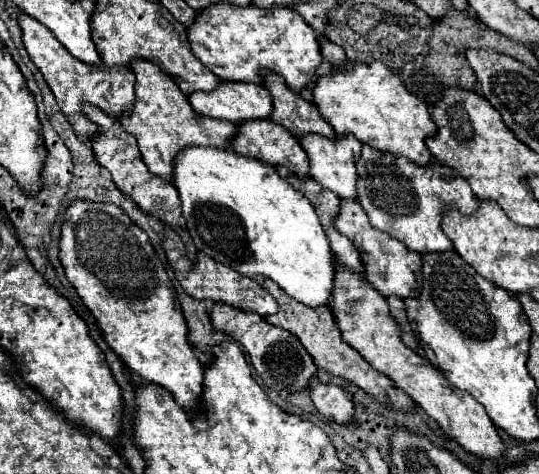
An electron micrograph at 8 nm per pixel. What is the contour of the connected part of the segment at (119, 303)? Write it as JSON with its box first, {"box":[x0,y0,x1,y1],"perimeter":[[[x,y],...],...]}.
{"box":[60,201,204,409],"perimeter":[[[76,201],[68,205],[62,223],[60,235],[60,263],[66,271],[68,281],[78,291],[84,305],[96,317],[106,343],[112,351],[142,379],[160,383],[168,389],[176,403],[184,409],[198,409],[202,395],[202,379],[204,369],[198,357],[192,351],[192,345],[186,337],[186,321],[176,301],[174,287],[170,287],[170,279],[164,271],[164,265],[156,257],[148,235],[132,223],[132,219],[112,203],[94,203],[94,201]]]}

